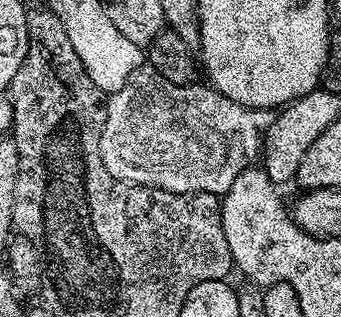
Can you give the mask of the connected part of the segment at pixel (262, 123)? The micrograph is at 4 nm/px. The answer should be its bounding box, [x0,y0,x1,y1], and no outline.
[98,65,273,197]

